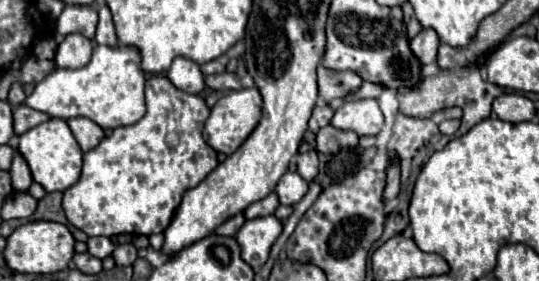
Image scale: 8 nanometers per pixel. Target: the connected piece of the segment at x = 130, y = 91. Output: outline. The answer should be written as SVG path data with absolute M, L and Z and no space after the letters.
M96 44L92 60L78 70L56 68L44 82L36 84L34 92L26 96L24 106L46 112L52 118L76 118L86 116L100 128L118 128L138 122L144 112L144 72L140 68L140 52L134 46L102 46Z

